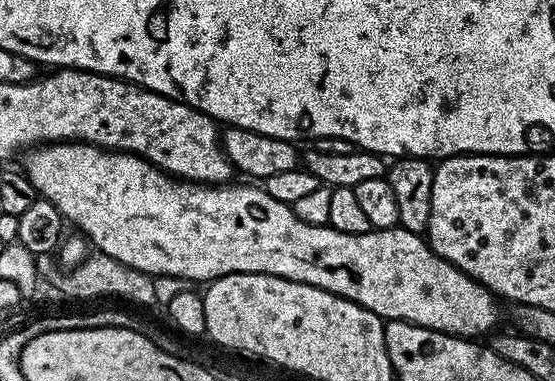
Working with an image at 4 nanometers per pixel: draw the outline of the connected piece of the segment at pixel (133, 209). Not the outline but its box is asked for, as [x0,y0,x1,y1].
[25,142,499,340]

